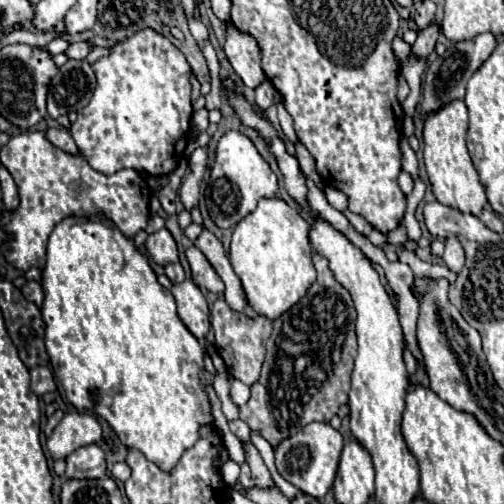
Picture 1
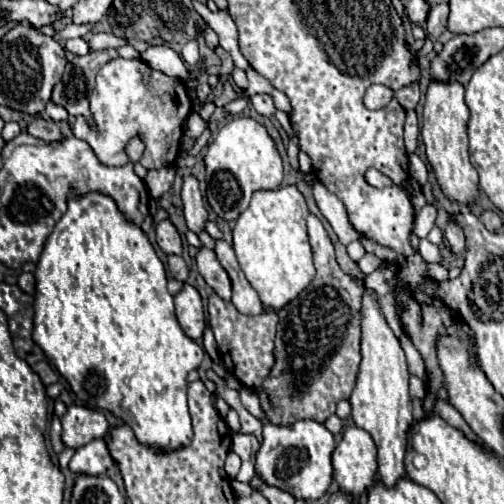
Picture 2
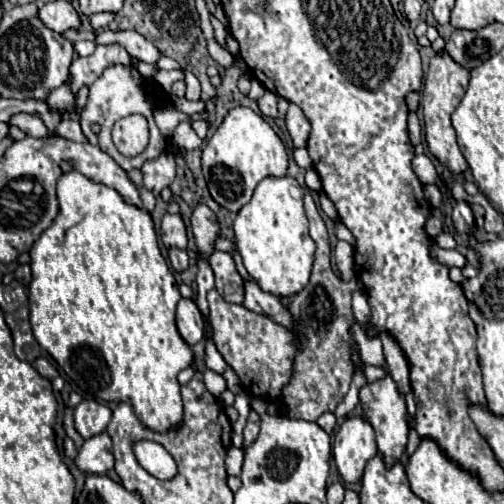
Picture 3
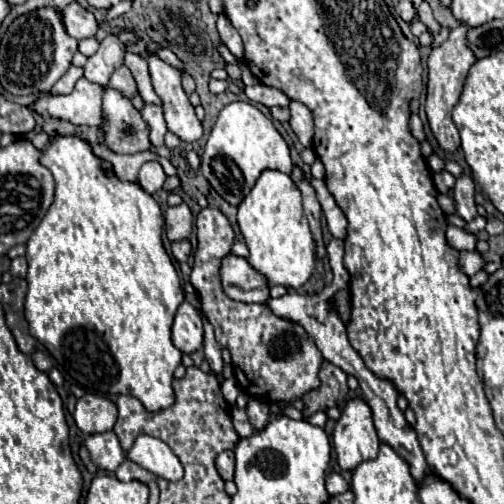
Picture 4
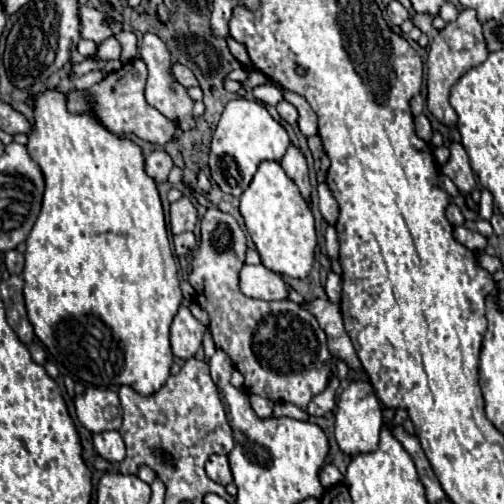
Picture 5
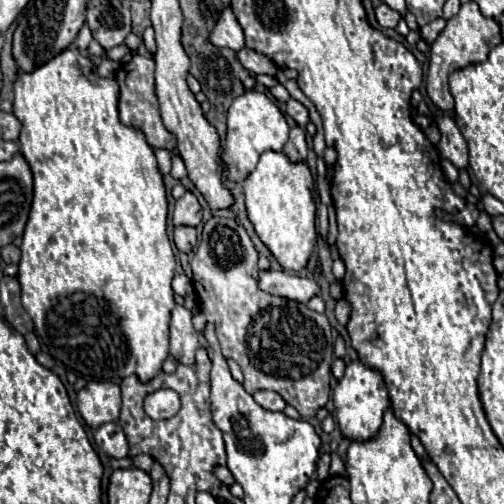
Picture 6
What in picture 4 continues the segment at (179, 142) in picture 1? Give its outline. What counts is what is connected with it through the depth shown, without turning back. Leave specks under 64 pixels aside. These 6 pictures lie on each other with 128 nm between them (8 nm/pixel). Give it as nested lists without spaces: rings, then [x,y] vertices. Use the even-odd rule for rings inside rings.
[[[106,90],[104,100],[104,132],[106,144],[110,150],[118,154],[136,154],[150,148],[148,128],[140,116],[140,112],[132,106],[128,98],[124,98],[116,90]],[[130,128],[130,134],[126,132]]]

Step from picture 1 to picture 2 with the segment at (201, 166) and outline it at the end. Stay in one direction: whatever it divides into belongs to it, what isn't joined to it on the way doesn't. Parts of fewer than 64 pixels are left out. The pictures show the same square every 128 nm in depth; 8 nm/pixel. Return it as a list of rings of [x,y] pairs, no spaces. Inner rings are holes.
[[[188,176],[182,186],[182,202],[184,202],[184,216],[188,230],[200,234],[204,232],[204,226],[208,222],[208,210],[200,191],[199,182],[194,176]]]

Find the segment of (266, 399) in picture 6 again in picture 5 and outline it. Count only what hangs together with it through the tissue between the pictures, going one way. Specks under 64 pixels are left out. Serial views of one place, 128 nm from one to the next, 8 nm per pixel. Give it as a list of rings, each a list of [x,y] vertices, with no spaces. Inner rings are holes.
[[[252,394],[252,396],[250,396],[250,402],[252,402],[252,408],[254,408],[254,412],[256,412],[258,416],[262,416],[262,418],[272,416],[272,412],[274,412],[274,404],[272,404],[270,400]]]

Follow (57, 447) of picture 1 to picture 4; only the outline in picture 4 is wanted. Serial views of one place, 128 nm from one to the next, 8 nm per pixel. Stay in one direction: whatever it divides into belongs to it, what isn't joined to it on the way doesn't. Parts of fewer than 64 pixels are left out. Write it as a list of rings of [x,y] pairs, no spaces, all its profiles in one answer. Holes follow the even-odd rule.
[[[84,394],[82,398],[78,398],[74,420],[84,434],[108,432],[118,420],[118,408],[106,396]]]

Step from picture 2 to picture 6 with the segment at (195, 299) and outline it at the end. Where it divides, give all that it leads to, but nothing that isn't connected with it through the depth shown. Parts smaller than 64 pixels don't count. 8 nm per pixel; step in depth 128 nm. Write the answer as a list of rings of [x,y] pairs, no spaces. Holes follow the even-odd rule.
[[[176,304],[170,318],[170,354],[176,362],[192,366],[198,346],[198,332],[192,326],[190,310]]]

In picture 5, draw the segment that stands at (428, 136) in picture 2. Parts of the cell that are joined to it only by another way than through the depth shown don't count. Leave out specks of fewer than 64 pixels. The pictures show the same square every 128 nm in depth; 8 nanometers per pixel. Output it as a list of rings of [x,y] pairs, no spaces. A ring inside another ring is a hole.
[[[466,8],[458,14],[458,18],[450,24],[446,24],[446,28],[442,28],[438,32],[438,36],[432,40],[430,44],[430,52],[428,52],[428,108],[430,112],[444,124],[456,124],[456,112],[448,102],[448,92],[450,86],[464,74],[468,72],[472,66],[482,64],[488,58],[488,48],[484,44],[484,34],[482,34],[482,22],[476,16],[476,10]]]

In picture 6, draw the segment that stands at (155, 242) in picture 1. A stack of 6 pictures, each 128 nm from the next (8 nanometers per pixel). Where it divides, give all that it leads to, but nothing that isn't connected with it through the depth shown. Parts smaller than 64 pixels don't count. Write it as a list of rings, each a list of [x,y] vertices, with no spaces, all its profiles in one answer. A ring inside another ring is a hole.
[[[186,192],[176,200],[174,206],[174,226],[198,226],[202,222],[202,206],[192,192]]]

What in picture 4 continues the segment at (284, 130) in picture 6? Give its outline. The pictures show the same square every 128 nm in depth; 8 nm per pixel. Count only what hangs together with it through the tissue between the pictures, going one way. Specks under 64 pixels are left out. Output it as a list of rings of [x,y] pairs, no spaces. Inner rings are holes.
[[[240,100],[228,104],[220,112],[210,132],[210,138],[206,142],[202,166],[200,166],[202,174],[224,200],[238,206],[244,200],[244,196],[252,190],[260,172],[266,168],[274,168],[290,174],[292,160],[290,160],[288,144],[274,128],[272,120],[264,116],[254,104],[240,102]]]

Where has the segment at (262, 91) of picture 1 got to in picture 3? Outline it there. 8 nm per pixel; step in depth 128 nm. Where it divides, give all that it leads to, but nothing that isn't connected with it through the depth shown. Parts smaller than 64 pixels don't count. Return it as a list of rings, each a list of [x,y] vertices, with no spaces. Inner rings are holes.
[[[266,92],[258,100],[258,106],[260,106],[262,116],[270,116],[270,118],[276,118],[278,116],[278,104],[276,104],[276,96],[272,92]]]

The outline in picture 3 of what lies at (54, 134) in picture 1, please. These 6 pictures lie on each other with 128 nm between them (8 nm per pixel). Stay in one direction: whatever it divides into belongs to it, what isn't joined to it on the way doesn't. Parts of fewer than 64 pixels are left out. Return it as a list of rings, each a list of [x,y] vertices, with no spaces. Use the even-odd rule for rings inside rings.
[[[16,114],[16,116],[10,116],[8,120],[10,126],[18,126],[24,134],[32,136],[32,138],[44,138],[48,136],[48,128],[44,126],[44,122],[38,118],[38,116],[32,116],[32,114]]]

